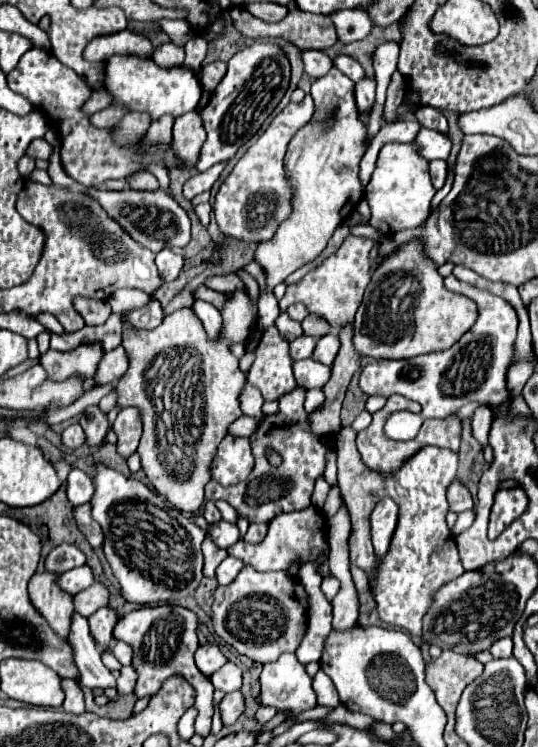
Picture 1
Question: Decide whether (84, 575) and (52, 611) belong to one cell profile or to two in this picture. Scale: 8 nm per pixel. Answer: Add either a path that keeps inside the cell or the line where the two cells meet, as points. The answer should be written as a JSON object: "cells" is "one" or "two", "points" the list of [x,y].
{"cells":"two","points":[[59,575],[59,578],[57,579],[57,585],[59,585],[59,589],[61,589],[61,591],[65,591],[65,593],[74,595]]}

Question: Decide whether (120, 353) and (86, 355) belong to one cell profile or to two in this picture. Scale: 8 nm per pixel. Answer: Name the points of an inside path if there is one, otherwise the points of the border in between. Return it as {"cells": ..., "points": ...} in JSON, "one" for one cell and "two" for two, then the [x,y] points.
{"cells":"two","points":[[95,387],[93,377],[95,377],[97,365],[99,365],[100,360],[103,358],[103,355],[105,353]]}

